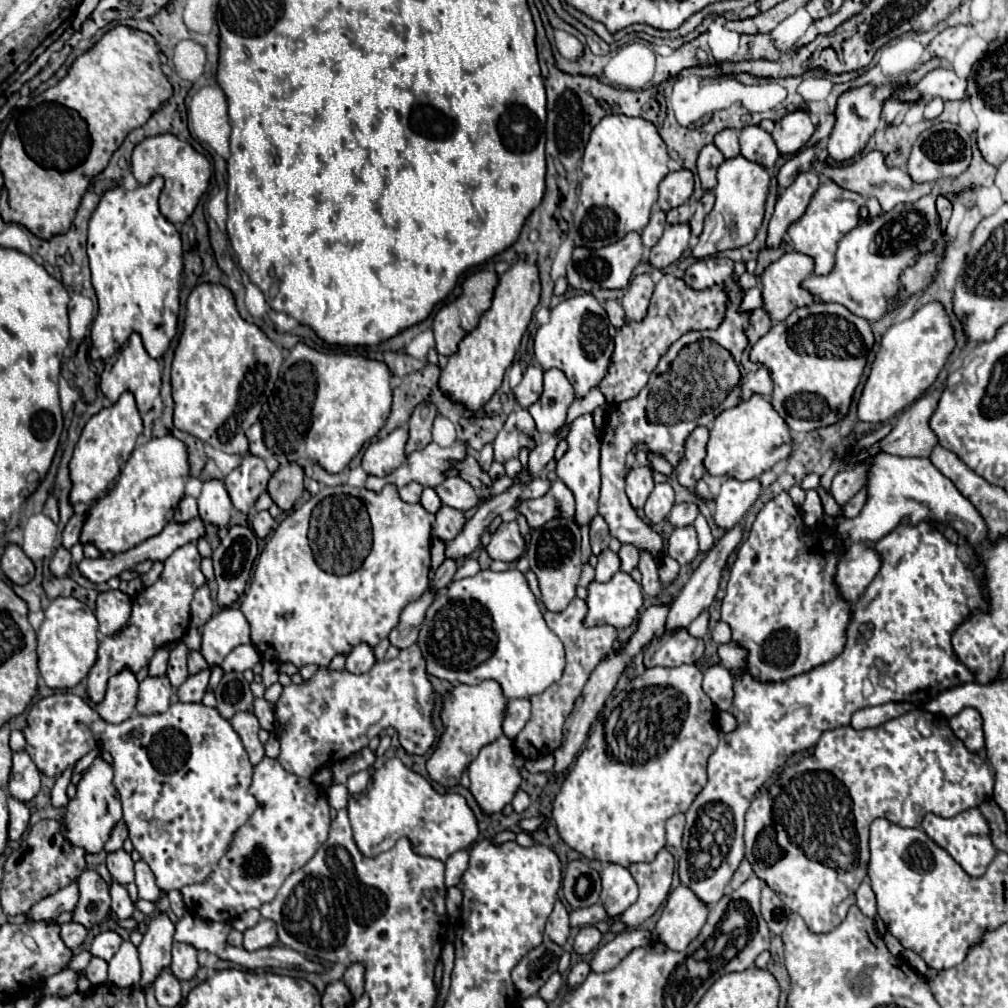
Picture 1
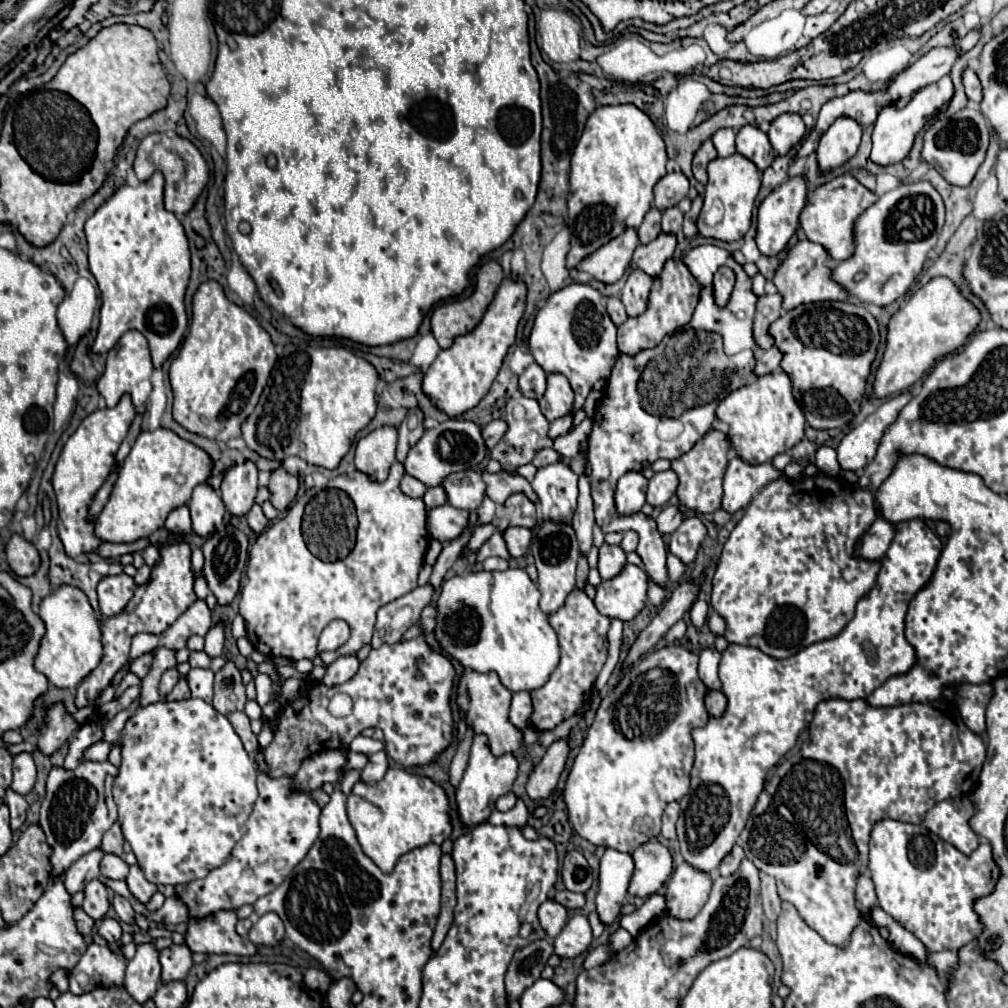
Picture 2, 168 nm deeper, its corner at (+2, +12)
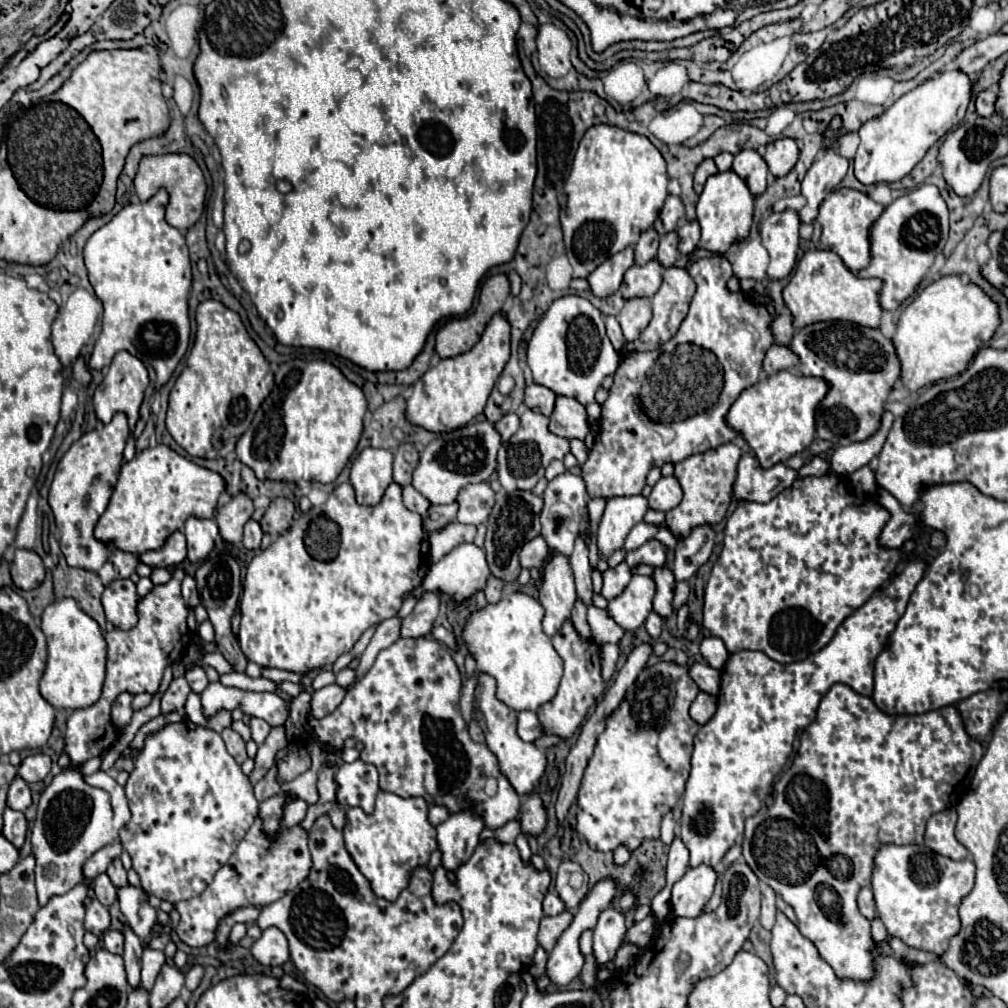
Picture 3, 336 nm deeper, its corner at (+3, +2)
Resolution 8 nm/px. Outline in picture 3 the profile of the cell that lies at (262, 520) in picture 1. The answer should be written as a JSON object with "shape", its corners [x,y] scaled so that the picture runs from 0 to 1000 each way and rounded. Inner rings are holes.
{"shape":[[[248,515],[246,519],[244,519],[244,523],[242,523],[242,543],[244,545],[256,545],[258,543],[258,537],[260,537],[260,525],[258,525],[258,521],[252,517],[252,515]]]}

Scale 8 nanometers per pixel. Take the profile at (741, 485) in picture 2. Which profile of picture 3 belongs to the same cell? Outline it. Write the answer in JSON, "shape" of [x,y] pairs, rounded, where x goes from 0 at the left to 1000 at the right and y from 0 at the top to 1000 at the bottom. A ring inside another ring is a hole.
{"shape":[[[738,449],[732,459],[732,473],[728,479],[728,493],[732,497],[762,499],[792,473],[792,467],[770,459],[764,465],[756,465],[746,449]]]}

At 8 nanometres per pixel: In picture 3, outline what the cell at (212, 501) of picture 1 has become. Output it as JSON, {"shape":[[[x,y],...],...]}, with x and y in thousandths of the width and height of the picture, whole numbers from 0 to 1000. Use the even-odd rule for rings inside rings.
{"shape":[[[188,513],[183,523],[183,531],[187,537],[187,557],[198,559],[212,545],[212,537],[216,531],[216,521],[212,515],[194,515]]]}

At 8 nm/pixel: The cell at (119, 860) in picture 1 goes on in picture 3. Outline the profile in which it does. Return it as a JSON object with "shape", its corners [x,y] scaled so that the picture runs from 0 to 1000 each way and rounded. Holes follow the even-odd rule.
{"shape":[[[105,866],[97,868],[97,872],[93,872],[93,892],[97,892],[103,900],[109,900],[115,894],[115,886],[117,886],[117,882],[109,876]]]}

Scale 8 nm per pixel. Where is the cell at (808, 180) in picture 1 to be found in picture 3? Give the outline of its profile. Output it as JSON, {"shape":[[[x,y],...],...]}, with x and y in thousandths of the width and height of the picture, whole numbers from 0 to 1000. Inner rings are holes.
{"shape":[[[776,209],[766,211],[754,227],[756,243],[764,251],[764,263],[762,263],[762,277],[772,279],[784,273],[784,269],[790,263],[790,251],[792,251],[792,225],[794,217],[790,209]]]}

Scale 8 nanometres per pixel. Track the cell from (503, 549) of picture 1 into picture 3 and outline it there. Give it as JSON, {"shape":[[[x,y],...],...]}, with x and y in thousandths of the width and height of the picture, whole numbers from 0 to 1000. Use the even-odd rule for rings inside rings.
{"shape":[[[532,533],[524,537],[516,547],[516,559],[520,564],[538,564],[542,561],[542,555],[546,551],[546,545],[538,533]]]}

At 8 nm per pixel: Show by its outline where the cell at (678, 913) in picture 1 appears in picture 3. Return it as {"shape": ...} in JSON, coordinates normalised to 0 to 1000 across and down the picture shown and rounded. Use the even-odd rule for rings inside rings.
{"shape":[[[685,860],[681,868],[667,878],[667,904],[673,910],[692,910],[706,890],[712,866],[706,860]]]}

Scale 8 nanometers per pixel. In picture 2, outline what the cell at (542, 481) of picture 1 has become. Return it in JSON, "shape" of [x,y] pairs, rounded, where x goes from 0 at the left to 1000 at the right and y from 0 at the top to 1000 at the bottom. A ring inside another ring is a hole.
{"shape":[[[549,459],[537,463],[527,483],[535,491],[537,507],[541,515],[566,519],[572,503],[572,471],[561,459]]]}

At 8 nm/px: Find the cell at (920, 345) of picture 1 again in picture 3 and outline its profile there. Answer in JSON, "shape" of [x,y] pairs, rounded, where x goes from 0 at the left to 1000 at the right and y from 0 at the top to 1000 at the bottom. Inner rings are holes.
{"shape":[[[938,273],[923,281],[895,309],[885,336],[895,360],[895,380],[903,388],[909,388],[954,370],[966,350],[984,336],[990,322],[990,301],[968,281],[962,281],[952,273]]]}

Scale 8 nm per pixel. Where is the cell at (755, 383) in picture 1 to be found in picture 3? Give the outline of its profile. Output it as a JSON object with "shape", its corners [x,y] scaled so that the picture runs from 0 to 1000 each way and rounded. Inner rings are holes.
{"shape":[[[768,340],[758,356],[758,368],[762,372],[768,372],[776,366],[786,366],[788,362],[792,362],[792,352],[788,352],[788,348],[784,348],[784,344],[772,344],[772,340]]]}

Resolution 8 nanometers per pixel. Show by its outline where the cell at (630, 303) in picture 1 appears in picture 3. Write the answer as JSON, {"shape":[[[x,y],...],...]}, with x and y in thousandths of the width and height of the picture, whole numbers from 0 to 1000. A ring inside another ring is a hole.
{"shape":[[[637,295],[637,297],[625,297],[621,299],[619,307],[613,313],[613,320],[619,328],[621,340],[633,336],[633,332],[643,324],[647,316],[646,297]]]}

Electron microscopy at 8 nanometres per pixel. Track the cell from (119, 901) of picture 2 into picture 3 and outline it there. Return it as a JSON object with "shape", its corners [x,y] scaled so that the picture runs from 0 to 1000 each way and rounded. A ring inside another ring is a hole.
{"shape":[[[129,920],[121,922],[125,936],[123,936],[123,955],[125,955],[125,965],[127,965],[127,975],[129,979],[139,979],[139,951],[141,951],[141,936],[139,932],[133,928],[133,924]]]}

